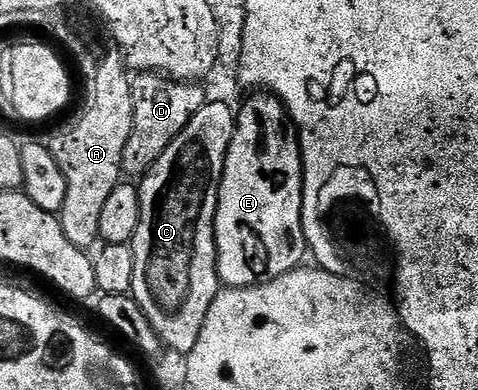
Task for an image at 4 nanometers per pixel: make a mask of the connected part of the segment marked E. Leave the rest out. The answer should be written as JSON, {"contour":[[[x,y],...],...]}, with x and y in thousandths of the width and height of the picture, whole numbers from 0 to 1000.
{"contour":[[[573,241],[519,246],[525,249],[513,262],[508,256],[496,277],[492,341],[487,364],[475,379],[467,456],[458,467],[458,526],[450,551],[458,723],[477,738],[519,738],[552,728],[571,713],[588,713],[628,685],[646,646],[630,569],[634,403],[626,387],[623,356],[605,326],[600,279]]]}

